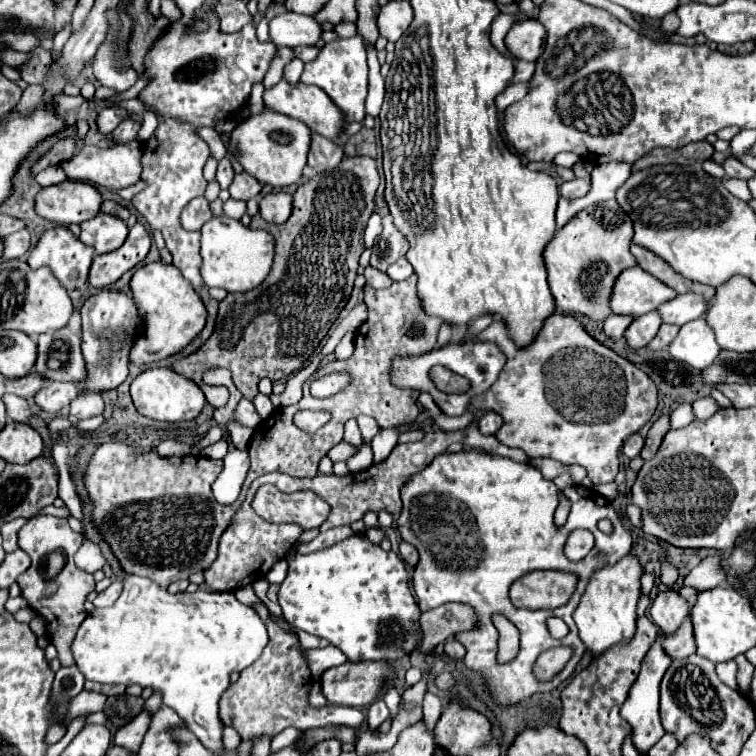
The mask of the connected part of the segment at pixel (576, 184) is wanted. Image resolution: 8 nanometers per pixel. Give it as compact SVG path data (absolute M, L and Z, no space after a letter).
M573 179L573 181L565 181L565 183L561 185L559 193L561 193L561 197L565 197L565 199L577 199L577 197L587 195L589 187L591 187L591 181L587 181L587 179Z

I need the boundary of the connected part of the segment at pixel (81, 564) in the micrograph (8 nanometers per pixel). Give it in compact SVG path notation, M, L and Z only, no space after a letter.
M85 541L81 549L75 553L75 565L87 573L93 573L105 565L105 559L99 551L99 547L91 541Z

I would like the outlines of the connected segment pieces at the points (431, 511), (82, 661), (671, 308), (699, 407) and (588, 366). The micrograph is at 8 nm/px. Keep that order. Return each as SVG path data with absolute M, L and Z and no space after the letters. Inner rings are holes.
M473 449L437 455L425 469L403 483L401 501L403 511L397 519L397 529L403 541L415 545L421 555L421 561L413 573L413 589L419 597L419 609L429 611L443 603L463 601L477 613L477 627L455 635L455 639L467 649L465 665L485 677L489 691L503 705L513 705L533 693L551 691L561 685L573 673L575 665L585 653L585 645L577 635L573 611L585 593L589 577L601 569L605 561L617 563L631 551L631 531L623 523L619 511L595 489L573 485L561 491L553 481L543 479L539 469L527 463L515 463L507 457ZM559 495L571 501L567 525L561 529L553 525L553 513L559 505ZM599 519L613 521L615 531L611 535L601 533L597 529ZM575 529L590 530L595 537L595 547L581 561L569 561L563 553L565 539ZM599 551L607 553L607 557L597 559ZM533 569L573 571L579 577L579 585L567 605L553 611L529 609L527 619L527 609L513 607L509 599L509 587L515 579ZM493 613L505 613L507 619L513 621L521 631L521 649L509 663L497 663L497 629L491 623ZM549 617L565 619L571 629L565 639L555 641L549 635ZM557 645L573 647L573 657L551 681L541 683L533 673L533 665L543 651Z
M127 575L121 597L107 609L95 609L81 623L71 645L79 671L89 681L106 684L141 685L161 693L163 705L175 709L187 721L189 731L213 753L223 753L219 699L231 683L231 673L251 665L267 645L267 629L253 607L237 601L233 593L199 589L195 593L169 593L147 577Z
M685 293L685 295L675 297L675 301L661 305L659 315L665 323L673 323L681 327L693 319L703 317L707 309L709 309L709 303L705 297L701 297L699 293Z
M711 397L697 399L693 403L693 415L695 415L695 419L709 419L715 409L717 409L717 403Z
M551 313L543 321L543 329L527 347L519 347L511 339L509 329L501 317L495 319L485 331L481 331L477 339L493 341L507 353L507 365L499 375L499 381L495 381L495 385L483 393L483 397L471 401L471 411L493 409L503 417L503 425L495 437L509 447L523 449L529 459L549 457L565 465L577 463L585 467L593 487L613 481L619 471L619 453L623 441L631 433L639 431L651 419L657 407L657 387L647 377L647 373L595 341L575 317L563 313Z

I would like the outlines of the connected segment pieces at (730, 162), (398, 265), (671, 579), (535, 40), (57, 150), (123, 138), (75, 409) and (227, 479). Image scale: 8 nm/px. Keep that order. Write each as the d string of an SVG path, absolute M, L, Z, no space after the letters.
M727 157L721 167L725 169L727 177L739 177L739 179L751 179L751 175L755 175L755 171L747 169L741 161L737 161L735 157Z
M405 257L397 259L397 261L387 269L387 275L389 275L393 281L403 281L403 279L407 279L411 273L413 273L413 265L411 265Z
M665 560L661 561L660 580L668 587L672 587L679 576L679 568Z
M521 21L511 27L511 31L505 37L507 49L523 61L535 61L545 49L545 27L539 21Z
M73 137L59 139L39 161L33 163L33 167L31 167L31 177L35 177L39 171L43 171L43 169L49 167L49 165L61 165L61 163L69 161L69 159L75 155L75 145L77 145L77 141L75 141Z
M123 119L119 125L117 125L117 129L113 131L113 139L115 141L119 141L119 143L127 143L127 141L133 141L135 139L135 135L137 135L137 131L139 131L139 123L137 121L133 121L133 119Z
M83 391L79 393L73 401L71 401L71 415L75 415L77 419L89 419L95 415L101 415L105 411L105 403L101 393L95 391Z
M231 449L225 455L223 463L225 463L225 467L213 483L213 495L219 503L233 503L239 497L241 485L247 477L247 469L249 469L247 451L245 449Z

